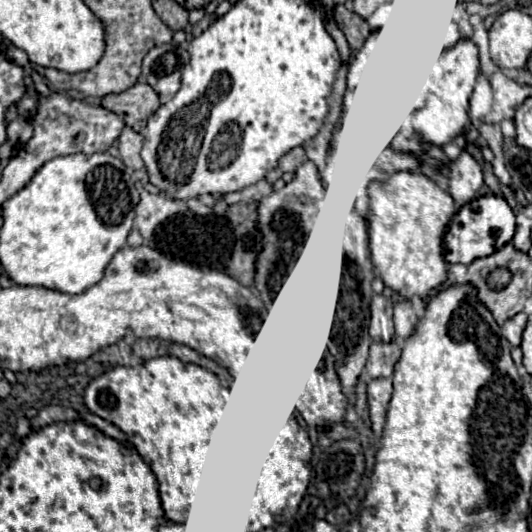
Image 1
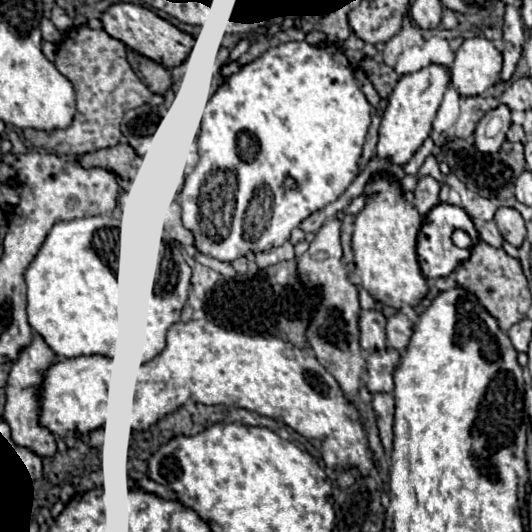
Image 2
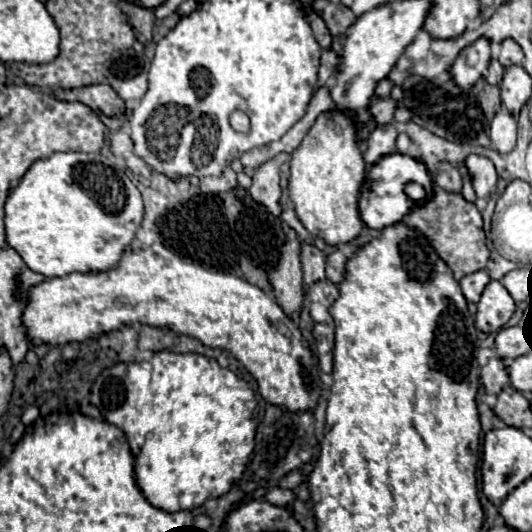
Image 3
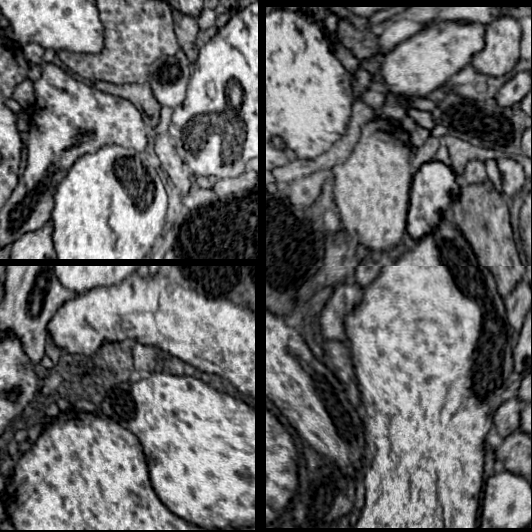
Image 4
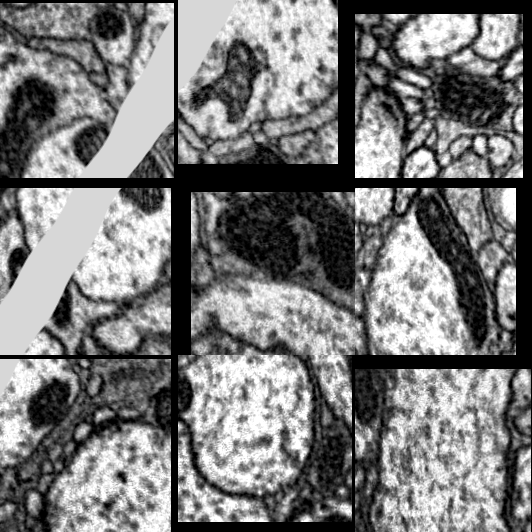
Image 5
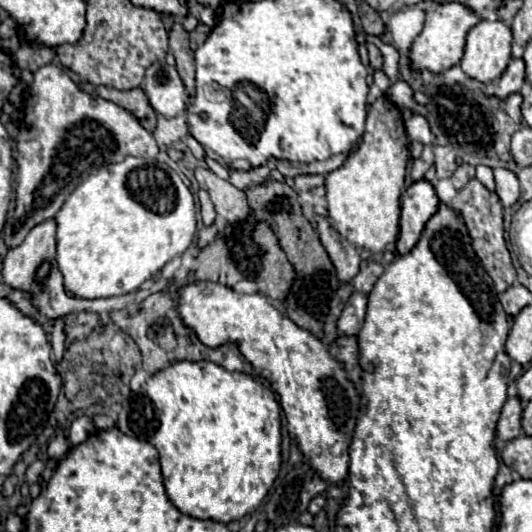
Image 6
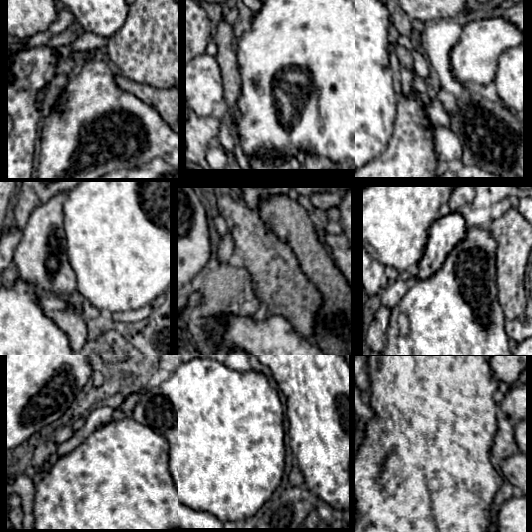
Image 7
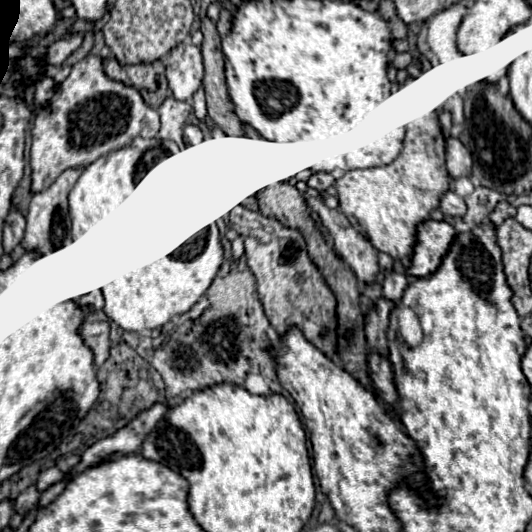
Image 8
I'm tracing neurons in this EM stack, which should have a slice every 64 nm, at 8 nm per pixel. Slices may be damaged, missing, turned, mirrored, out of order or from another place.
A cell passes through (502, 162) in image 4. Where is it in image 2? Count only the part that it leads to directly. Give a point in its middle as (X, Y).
(510, 221)

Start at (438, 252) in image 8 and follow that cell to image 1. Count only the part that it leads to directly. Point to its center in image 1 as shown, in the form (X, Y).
(471, 236)

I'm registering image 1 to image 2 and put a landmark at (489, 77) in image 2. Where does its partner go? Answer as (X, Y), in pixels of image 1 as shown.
(527, 53)

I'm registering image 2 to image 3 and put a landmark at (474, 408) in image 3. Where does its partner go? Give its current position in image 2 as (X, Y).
(519, 462)

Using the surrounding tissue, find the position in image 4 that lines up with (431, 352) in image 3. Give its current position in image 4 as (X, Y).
(460, 392)

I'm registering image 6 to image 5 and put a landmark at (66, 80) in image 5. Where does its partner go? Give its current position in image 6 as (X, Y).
(121, 126)

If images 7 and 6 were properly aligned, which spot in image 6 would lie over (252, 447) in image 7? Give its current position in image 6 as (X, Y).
(249, 441)

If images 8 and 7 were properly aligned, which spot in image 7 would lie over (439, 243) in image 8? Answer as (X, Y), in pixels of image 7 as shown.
(442, 239)

